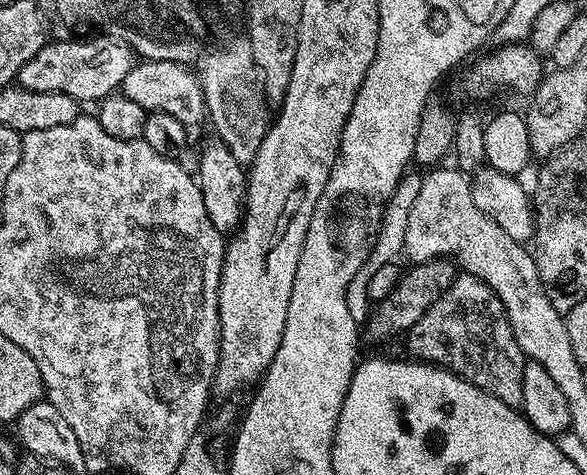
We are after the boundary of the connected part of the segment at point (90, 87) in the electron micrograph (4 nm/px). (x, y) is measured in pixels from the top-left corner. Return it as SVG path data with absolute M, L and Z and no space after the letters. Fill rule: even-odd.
M94 35L89 39L67 39L51 41L24 67L20 67L16 81L19 86L37 93L63 93L72 95L79 103L101 102L103 97L111 96L121 90L124 75L132 71L136 64L136 54L123 41L116 41L105 35Z

